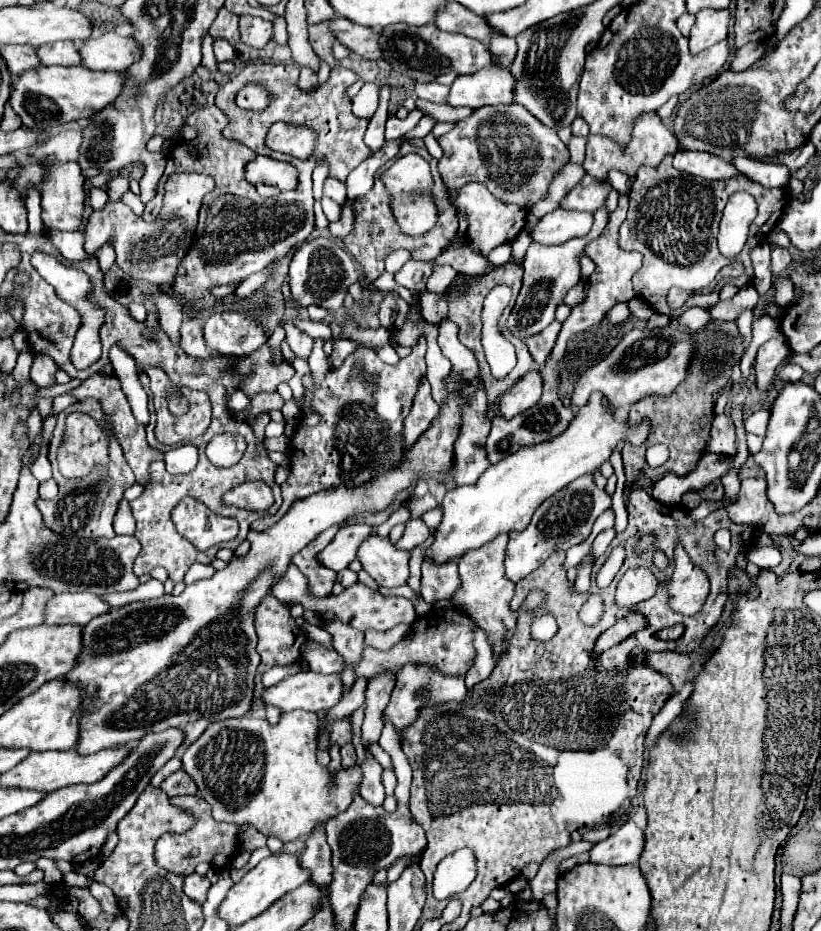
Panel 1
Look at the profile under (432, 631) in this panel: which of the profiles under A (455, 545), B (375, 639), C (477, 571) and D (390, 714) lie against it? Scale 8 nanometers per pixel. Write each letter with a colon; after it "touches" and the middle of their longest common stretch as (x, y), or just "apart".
A: apart
B: touches (392, 645)
C: touches (468, 613)
D: touches (430, 670)

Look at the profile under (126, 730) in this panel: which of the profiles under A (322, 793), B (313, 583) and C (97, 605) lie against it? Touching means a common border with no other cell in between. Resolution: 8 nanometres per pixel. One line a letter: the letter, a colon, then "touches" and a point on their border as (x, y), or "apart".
A: touches (229, 718)
B: touches (315, 538)
C: touches (96, 617)

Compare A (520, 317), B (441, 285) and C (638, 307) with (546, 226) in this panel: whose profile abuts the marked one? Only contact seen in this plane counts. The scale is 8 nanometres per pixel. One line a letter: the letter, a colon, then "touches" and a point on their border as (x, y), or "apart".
A: touches (570, 239)
B: apart
C: apart

